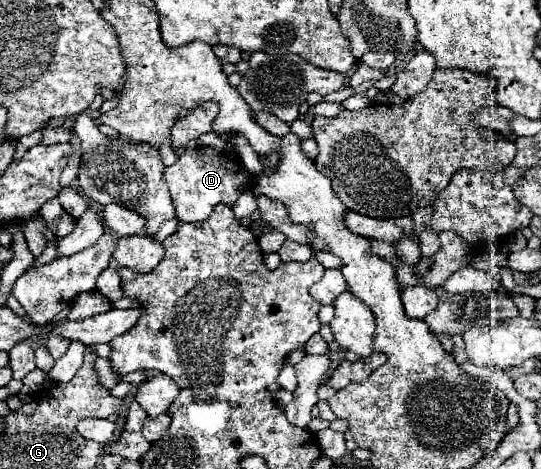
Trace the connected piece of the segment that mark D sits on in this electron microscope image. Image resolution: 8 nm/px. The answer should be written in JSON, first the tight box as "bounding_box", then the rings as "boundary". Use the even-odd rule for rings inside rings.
{"bounding_box":[164,146,258,222],"boundary":[[[196,146],[194,150],[182,152],[176,164],[164,168],[164,180],[176,208],[176,218],[180,222],[200,222],[210,216],[216,204],[226,204],[232,208],[240,194],[254,188],[258,178],[244,168],[240,158],[220,152],[212,146]]]}

